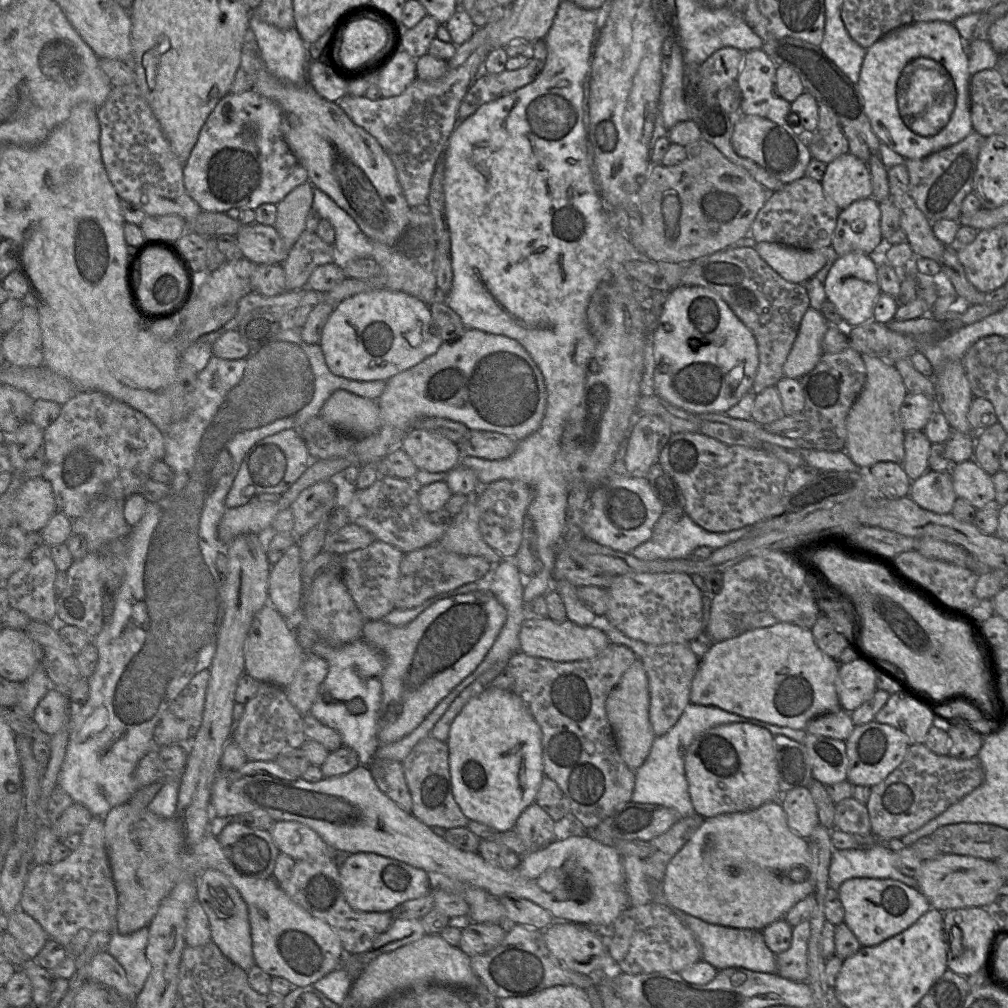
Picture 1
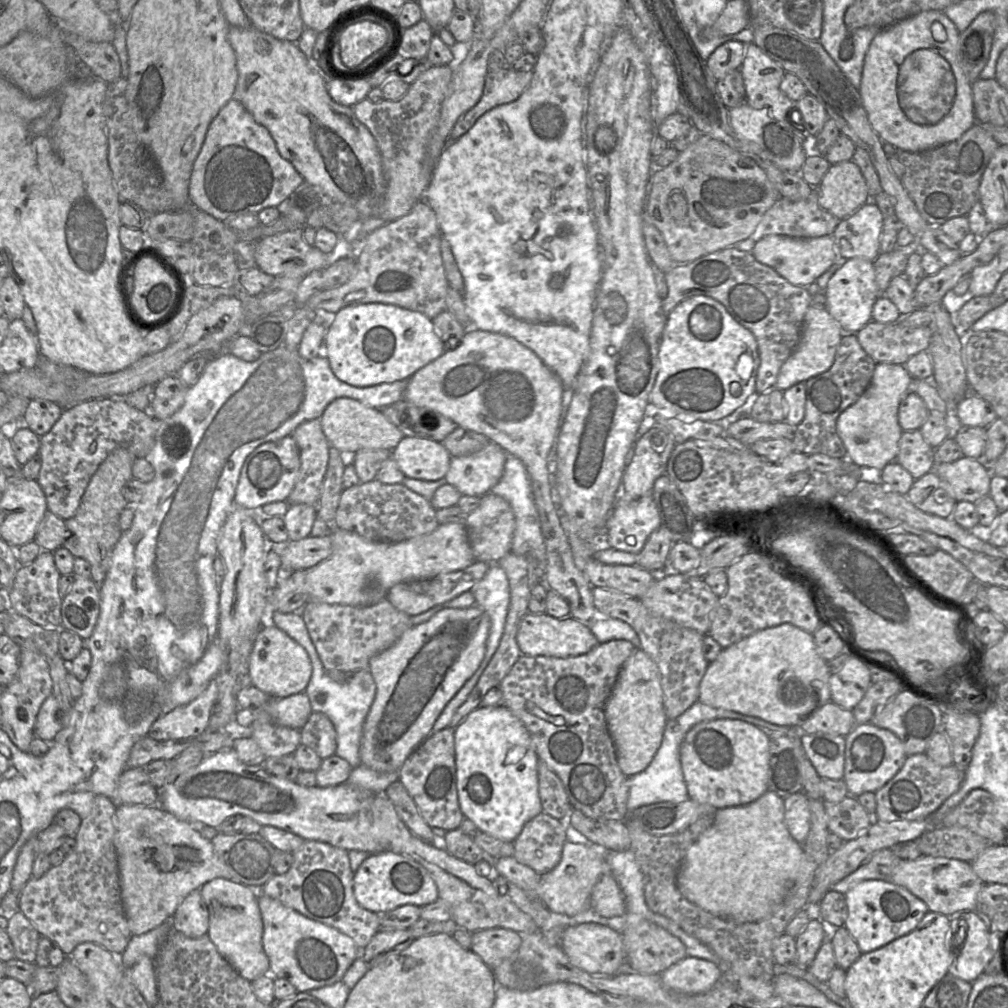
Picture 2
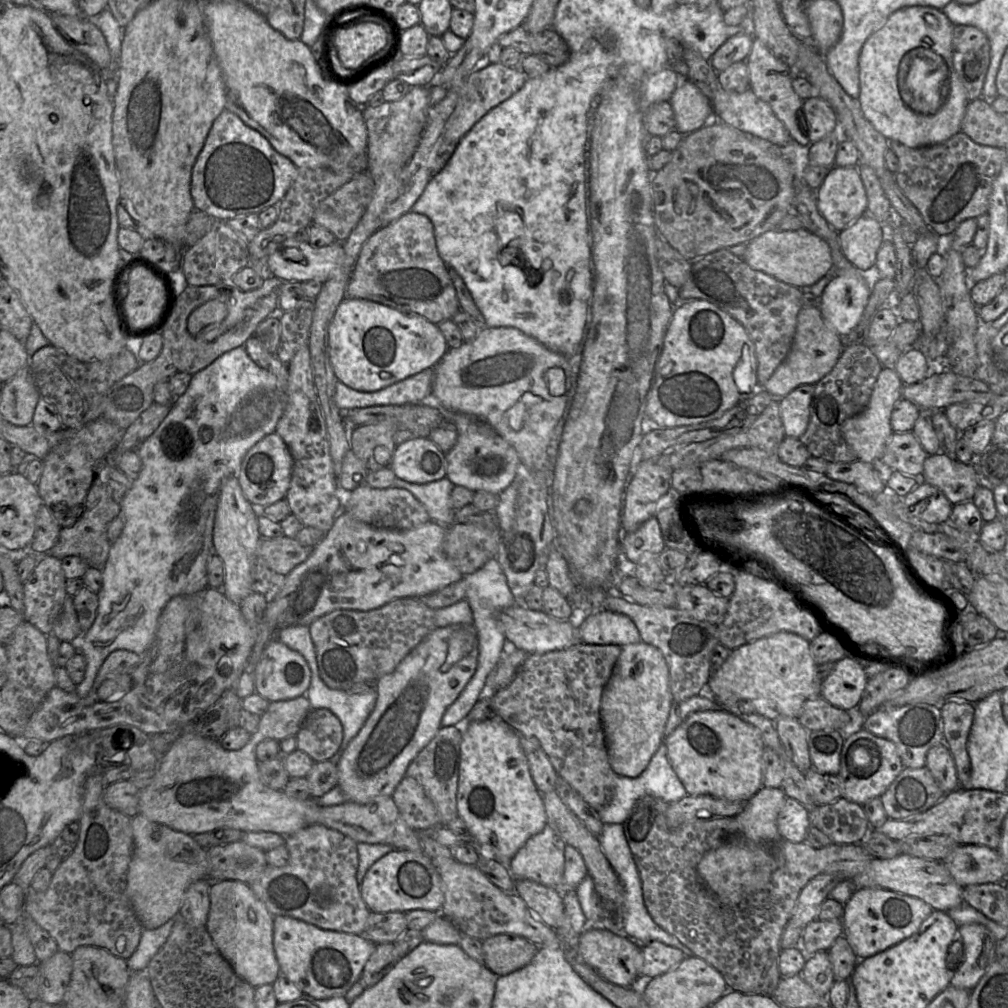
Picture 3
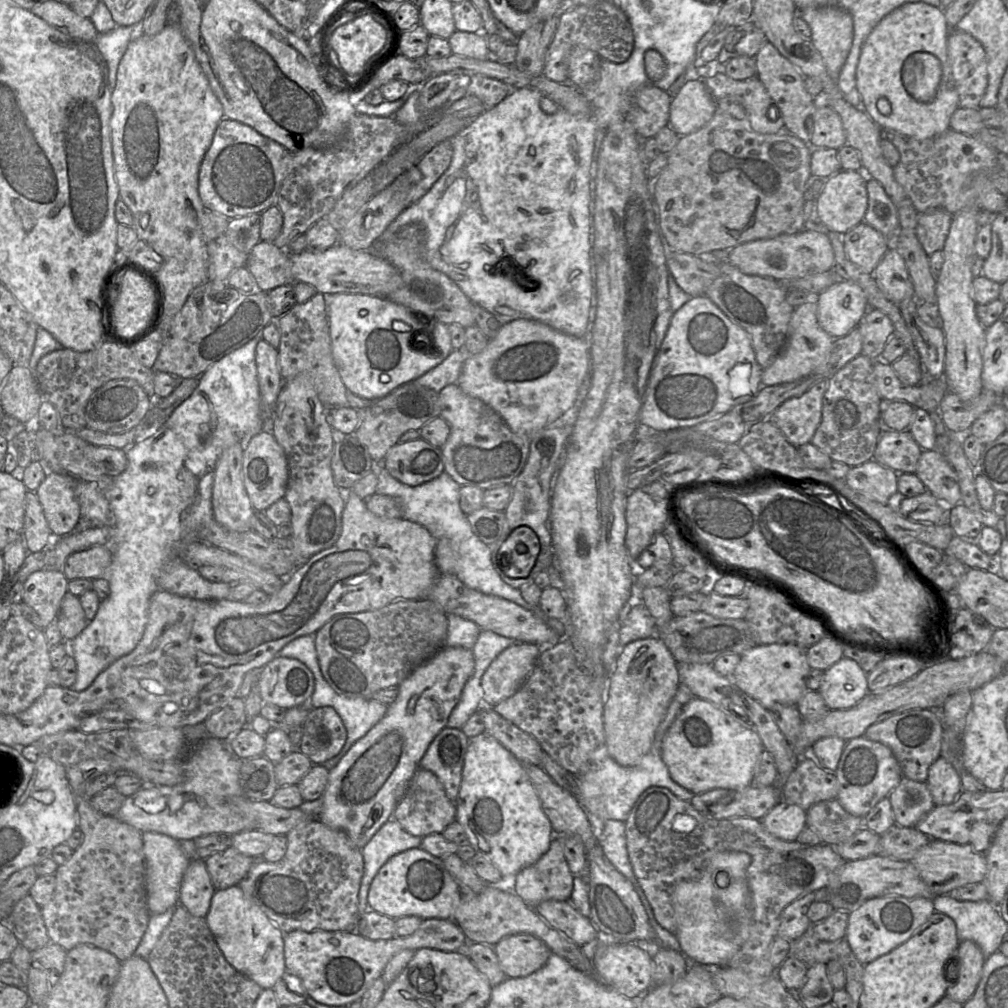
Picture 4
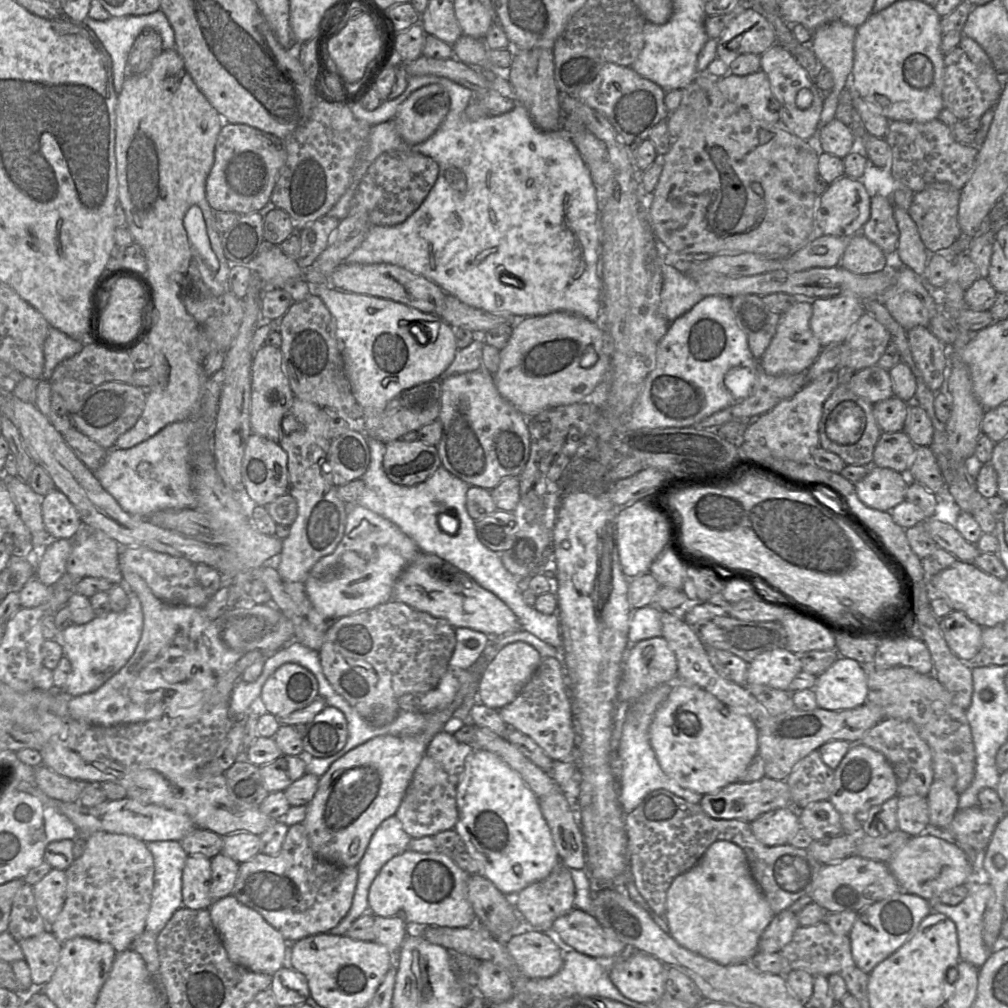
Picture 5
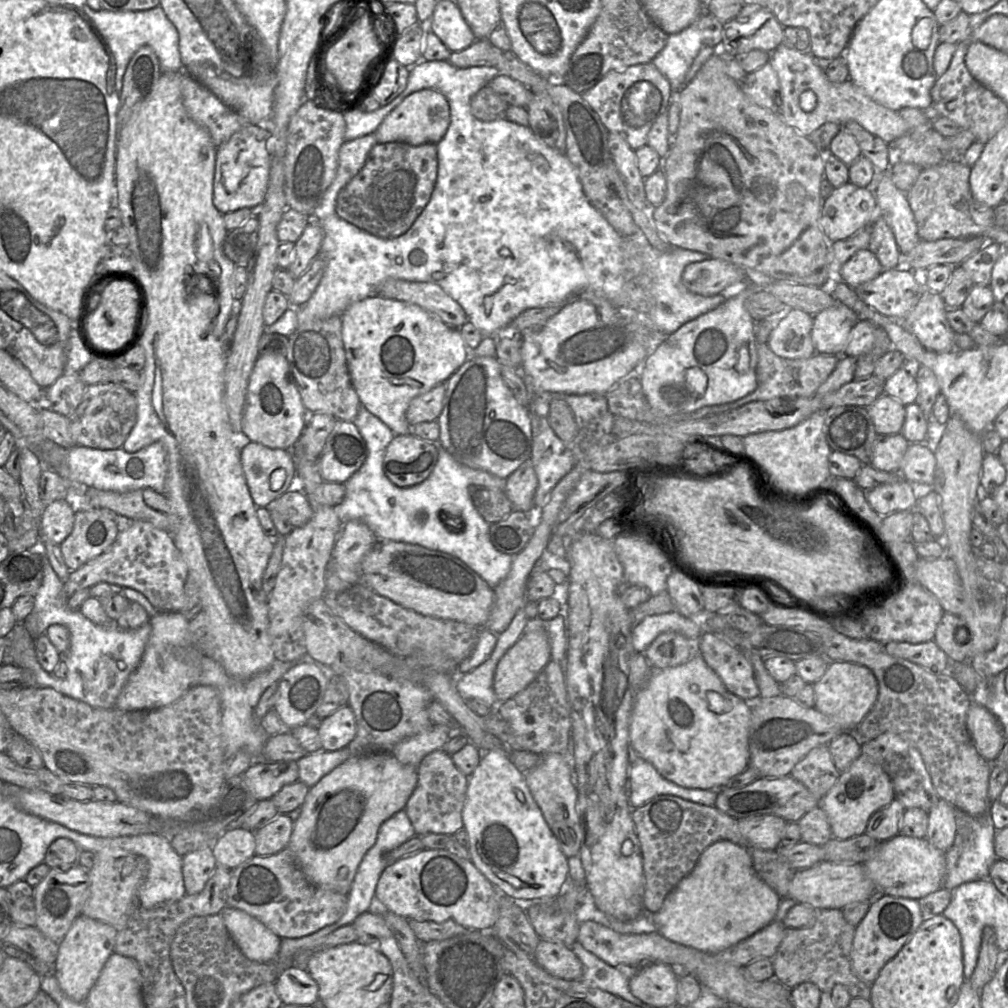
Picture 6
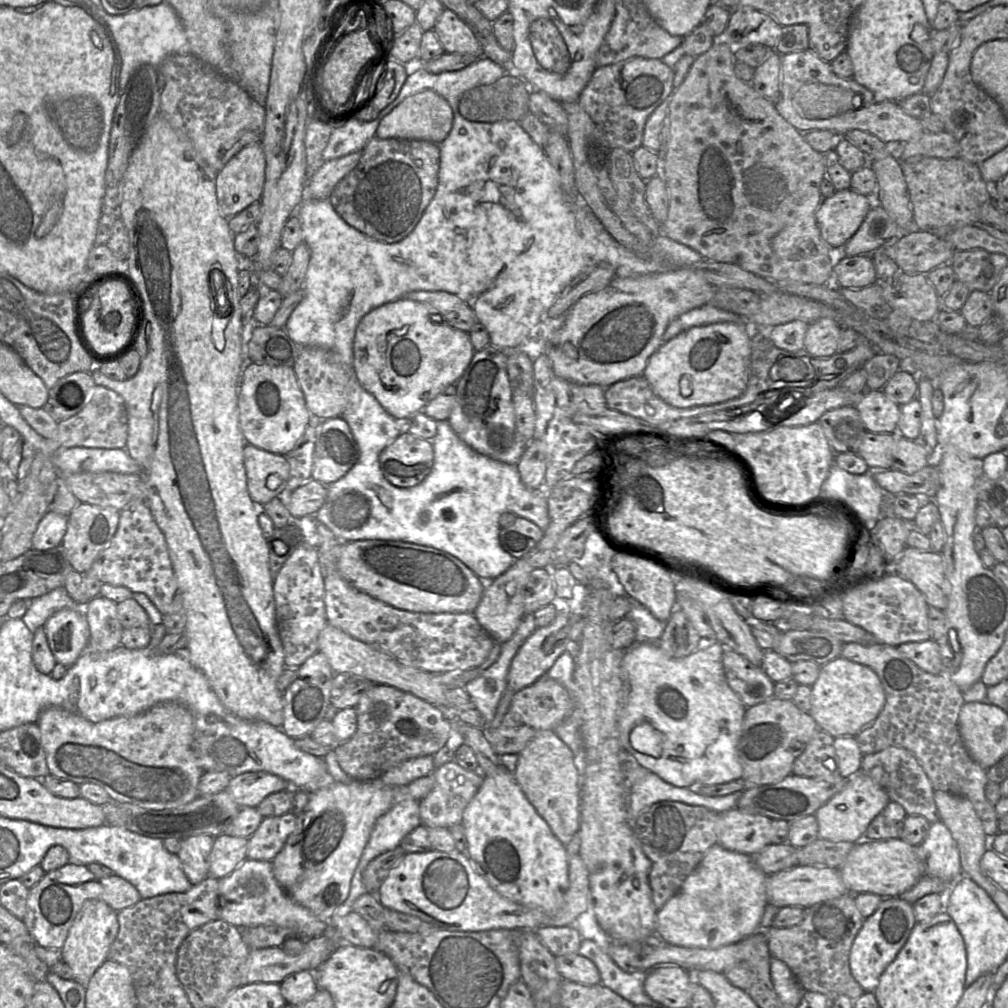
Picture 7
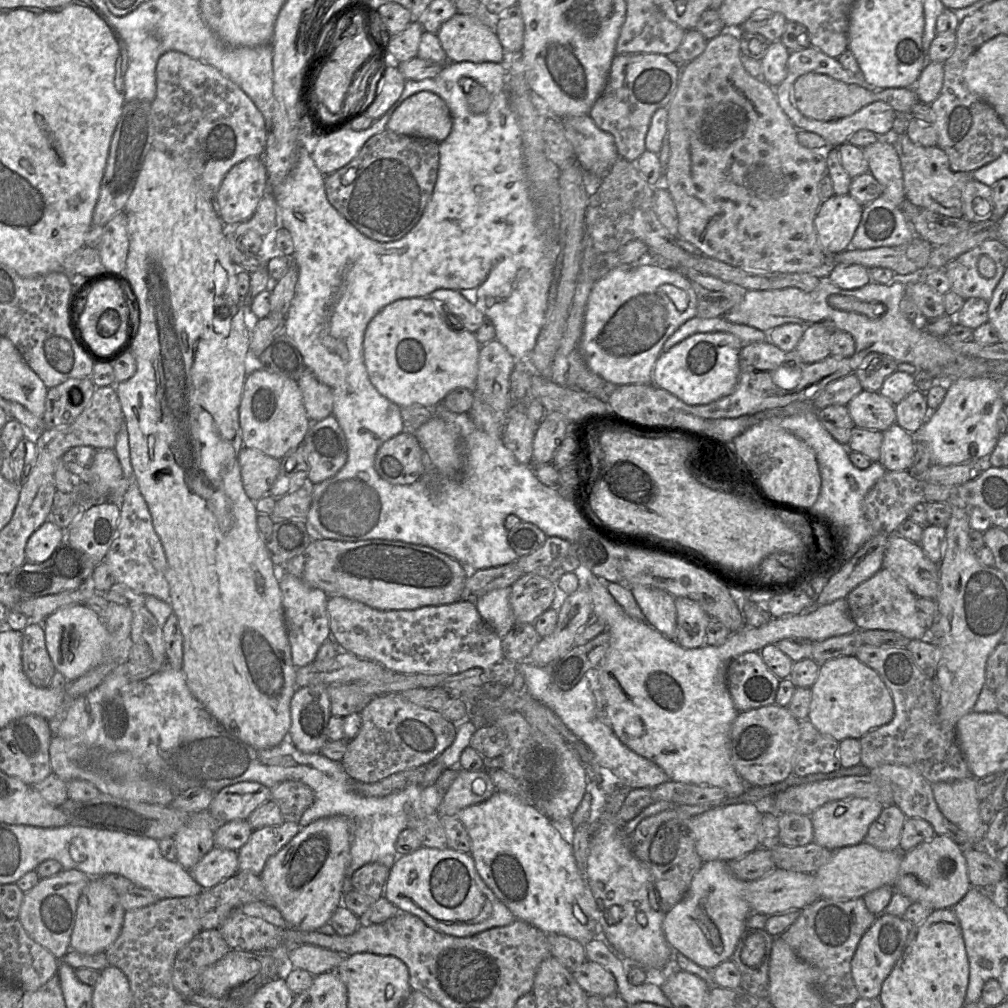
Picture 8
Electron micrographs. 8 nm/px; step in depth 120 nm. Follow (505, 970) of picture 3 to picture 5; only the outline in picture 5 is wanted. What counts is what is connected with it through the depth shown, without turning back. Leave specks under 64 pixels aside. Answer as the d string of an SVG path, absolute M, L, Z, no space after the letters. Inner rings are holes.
M526 928L504 942L528 978L551 977L563 966L562 945L552 933Z

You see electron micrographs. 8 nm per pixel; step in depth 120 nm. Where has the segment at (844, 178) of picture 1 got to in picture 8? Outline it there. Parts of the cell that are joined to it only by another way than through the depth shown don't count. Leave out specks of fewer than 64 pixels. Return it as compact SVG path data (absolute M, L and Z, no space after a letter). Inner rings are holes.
M850 194L833 195L821 203L814 225L820 245L828 255L850 247L860 224L863 206Z

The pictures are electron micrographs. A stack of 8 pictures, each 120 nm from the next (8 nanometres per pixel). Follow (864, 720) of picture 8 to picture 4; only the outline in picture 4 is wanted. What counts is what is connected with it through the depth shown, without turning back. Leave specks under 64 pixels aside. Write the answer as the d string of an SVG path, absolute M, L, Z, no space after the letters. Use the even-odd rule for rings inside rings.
M845 656L824 671L818 689L829 710L849 709L868 692L867 673Z

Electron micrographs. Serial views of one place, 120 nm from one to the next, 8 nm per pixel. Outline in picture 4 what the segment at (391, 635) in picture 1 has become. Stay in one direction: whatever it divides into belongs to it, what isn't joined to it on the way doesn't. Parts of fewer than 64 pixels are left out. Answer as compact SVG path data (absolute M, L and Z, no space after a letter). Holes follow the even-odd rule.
M441 648L431 659L415 669L399 686L398 696L388 705L385 716L368 733L357 740L337 765L329 771L328 783L322 795L323 807L318 820L334 830L347 834L353 844L362 849L374 834L393 817L394 810L406 793L429 745L446 727L463 688L475 669L472 649Z

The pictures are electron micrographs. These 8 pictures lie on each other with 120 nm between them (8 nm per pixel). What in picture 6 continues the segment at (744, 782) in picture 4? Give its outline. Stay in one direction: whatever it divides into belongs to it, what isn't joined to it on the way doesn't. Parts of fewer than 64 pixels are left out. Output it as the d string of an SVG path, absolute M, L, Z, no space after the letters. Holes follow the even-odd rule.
M695 654L683 665L654 669L634 696L630 744L665 779L684 788L724 786L749 766L751 704L729 692L719 676Z

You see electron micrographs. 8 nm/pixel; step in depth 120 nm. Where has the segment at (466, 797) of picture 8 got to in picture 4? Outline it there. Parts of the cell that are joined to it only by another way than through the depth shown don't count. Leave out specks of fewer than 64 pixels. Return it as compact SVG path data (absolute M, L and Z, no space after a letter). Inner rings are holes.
M418 767L392 818L408 833L425 837L433 833L442 833L456 820L456 805L455 801L450 800L446 795L445 788L438 777L433 772Z

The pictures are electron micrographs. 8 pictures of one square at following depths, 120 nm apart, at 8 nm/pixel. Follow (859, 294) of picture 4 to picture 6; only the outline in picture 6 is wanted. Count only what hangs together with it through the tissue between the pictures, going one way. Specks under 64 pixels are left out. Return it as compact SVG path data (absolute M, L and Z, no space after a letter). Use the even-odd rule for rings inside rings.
M838 302L812 316L811 337L816 353L841 357L850 332L859 320L856 312Z

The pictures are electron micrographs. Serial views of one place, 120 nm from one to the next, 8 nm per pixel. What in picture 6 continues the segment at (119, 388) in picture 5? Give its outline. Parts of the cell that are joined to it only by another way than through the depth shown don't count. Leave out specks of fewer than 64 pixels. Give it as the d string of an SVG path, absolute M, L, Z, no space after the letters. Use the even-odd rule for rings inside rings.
M114 382L90 385L77 409L67 417L76 445L101 450L121 448L137 421L136 396Z

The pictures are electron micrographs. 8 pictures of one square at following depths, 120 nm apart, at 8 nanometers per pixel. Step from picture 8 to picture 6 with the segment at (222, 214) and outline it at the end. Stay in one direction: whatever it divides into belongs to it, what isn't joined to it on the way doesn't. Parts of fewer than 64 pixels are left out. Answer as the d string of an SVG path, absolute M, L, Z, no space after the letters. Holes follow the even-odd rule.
M247 124L217 147L213 180L213 205L221 214L242 208L258 209L267 191L271 132L266 125Z

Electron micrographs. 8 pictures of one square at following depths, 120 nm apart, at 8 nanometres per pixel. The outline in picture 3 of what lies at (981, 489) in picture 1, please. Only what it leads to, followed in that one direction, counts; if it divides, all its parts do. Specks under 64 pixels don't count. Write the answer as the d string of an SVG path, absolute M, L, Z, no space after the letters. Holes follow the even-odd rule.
M941 452L927 456L921 480L940 489L953 505L972 500L981 484L974 463L961 463Z

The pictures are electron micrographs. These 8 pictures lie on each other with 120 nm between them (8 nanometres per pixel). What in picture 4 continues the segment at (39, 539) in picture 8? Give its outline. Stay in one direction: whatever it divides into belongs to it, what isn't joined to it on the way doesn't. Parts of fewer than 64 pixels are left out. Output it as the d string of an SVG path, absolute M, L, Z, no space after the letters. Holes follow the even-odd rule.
M48 471L35 491L53 538L71 534L81 519L80 505L75 495L78 481L68 473Z

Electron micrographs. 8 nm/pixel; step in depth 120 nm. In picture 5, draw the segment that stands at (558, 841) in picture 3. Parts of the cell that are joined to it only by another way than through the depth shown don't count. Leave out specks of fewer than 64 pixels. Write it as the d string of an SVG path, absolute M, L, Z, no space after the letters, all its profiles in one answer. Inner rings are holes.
M559 863L546 878L528 885L511 898L526 927L551 933L554 921L575 907L575 886L570 869Z

